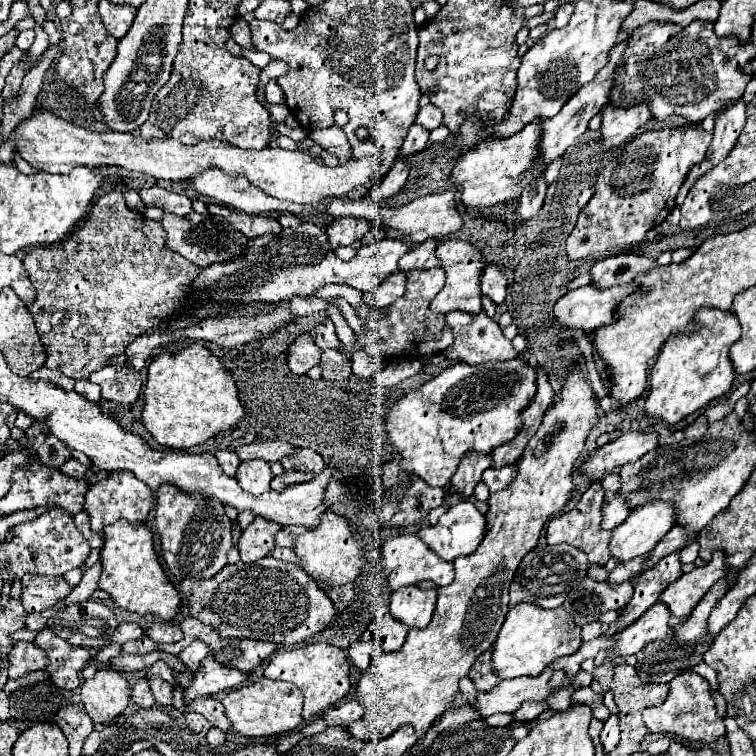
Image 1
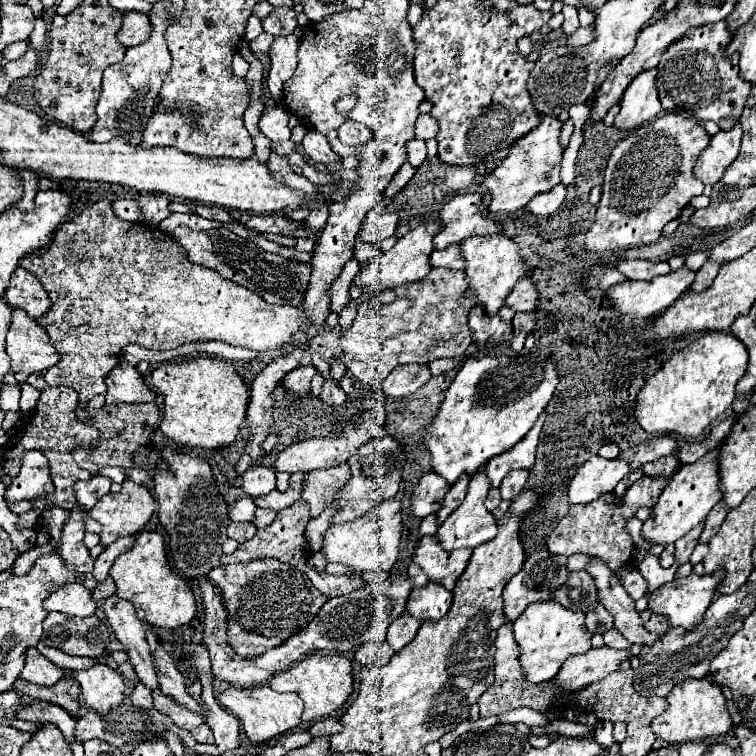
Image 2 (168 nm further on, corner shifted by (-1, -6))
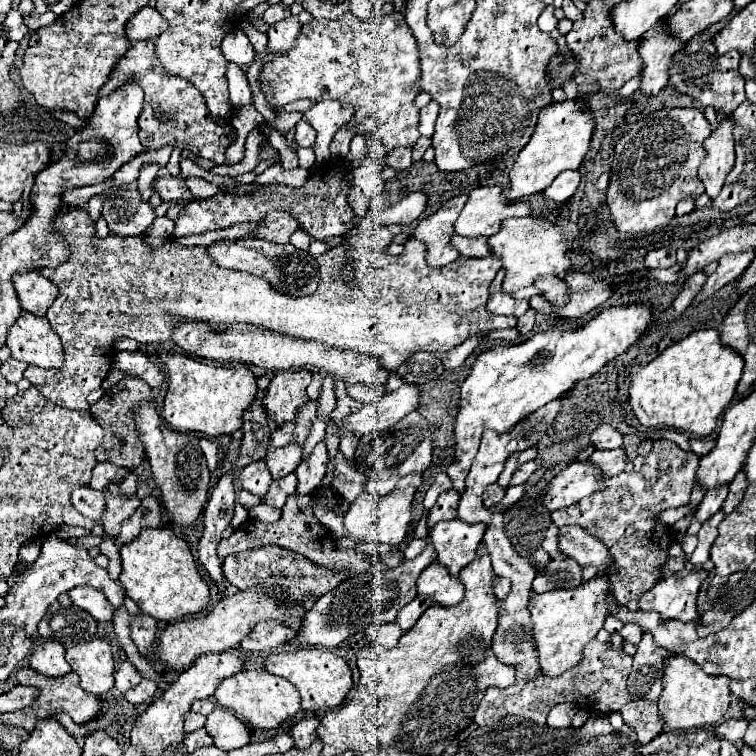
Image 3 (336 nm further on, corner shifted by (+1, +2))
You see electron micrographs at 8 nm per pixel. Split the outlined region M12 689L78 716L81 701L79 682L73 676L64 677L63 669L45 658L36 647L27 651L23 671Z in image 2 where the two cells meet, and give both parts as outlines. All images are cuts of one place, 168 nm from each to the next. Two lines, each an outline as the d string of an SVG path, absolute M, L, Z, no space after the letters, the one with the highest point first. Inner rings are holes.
M36 647L26 653L26 661L20 678L39 686L51 686L64 677L63 669L50 662Z
M63 677L51 686L39 686L32 682L27 682L21 678L13 683L12 689L18 693L31 696L35 701L49 702L55 704L72 716L78 716L80 707L80 686L76 678Z

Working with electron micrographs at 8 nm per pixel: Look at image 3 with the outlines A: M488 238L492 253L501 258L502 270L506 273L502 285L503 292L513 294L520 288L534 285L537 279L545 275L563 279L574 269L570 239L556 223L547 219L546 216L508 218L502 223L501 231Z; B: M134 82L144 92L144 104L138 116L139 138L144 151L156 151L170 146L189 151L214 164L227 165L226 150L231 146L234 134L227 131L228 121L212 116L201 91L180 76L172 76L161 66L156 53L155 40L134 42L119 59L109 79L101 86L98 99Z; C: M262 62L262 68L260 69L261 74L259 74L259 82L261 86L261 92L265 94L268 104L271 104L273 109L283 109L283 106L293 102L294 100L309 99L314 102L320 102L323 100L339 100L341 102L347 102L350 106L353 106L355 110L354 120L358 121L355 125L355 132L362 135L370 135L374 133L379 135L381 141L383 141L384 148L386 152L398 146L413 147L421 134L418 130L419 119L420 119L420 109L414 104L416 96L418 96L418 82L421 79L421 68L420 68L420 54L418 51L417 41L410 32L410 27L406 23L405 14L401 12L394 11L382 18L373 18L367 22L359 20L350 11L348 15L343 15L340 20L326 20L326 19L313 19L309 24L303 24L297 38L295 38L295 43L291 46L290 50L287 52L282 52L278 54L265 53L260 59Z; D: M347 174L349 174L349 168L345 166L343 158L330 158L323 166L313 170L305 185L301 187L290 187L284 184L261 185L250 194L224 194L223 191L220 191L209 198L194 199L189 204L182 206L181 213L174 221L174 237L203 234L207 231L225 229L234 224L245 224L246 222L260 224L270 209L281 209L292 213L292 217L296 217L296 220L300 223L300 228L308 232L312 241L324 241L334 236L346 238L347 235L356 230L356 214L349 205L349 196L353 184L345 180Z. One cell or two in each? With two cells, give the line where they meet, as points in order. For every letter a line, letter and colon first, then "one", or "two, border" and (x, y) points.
A: one
B: one
C: one
D: one

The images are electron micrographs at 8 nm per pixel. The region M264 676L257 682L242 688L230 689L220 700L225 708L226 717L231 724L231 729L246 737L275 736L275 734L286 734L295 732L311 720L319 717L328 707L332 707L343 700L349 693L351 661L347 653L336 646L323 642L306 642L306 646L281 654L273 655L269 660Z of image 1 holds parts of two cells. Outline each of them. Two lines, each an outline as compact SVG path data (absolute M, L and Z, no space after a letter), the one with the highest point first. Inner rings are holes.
M308 641L306 646L275 654L269 661L263 677L270 680L292 682L300 689L303 695L301 716L304 723L315 720L328 707L339 703L351 688L351 679L349 678L351 661L349 661L348 655L344 650L330 644L323 642L311 643Z
M262 677L242 688L230 689L220 700L225 708L231 729L246 737L275 736L299 730L304 724L301 716L303 695L292 682Z

